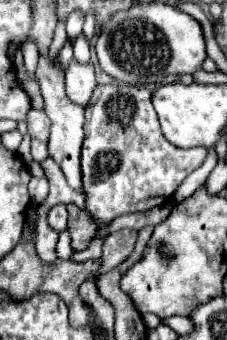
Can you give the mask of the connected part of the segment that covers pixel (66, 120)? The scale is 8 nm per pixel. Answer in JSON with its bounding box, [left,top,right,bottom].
[36,56,84,192]

